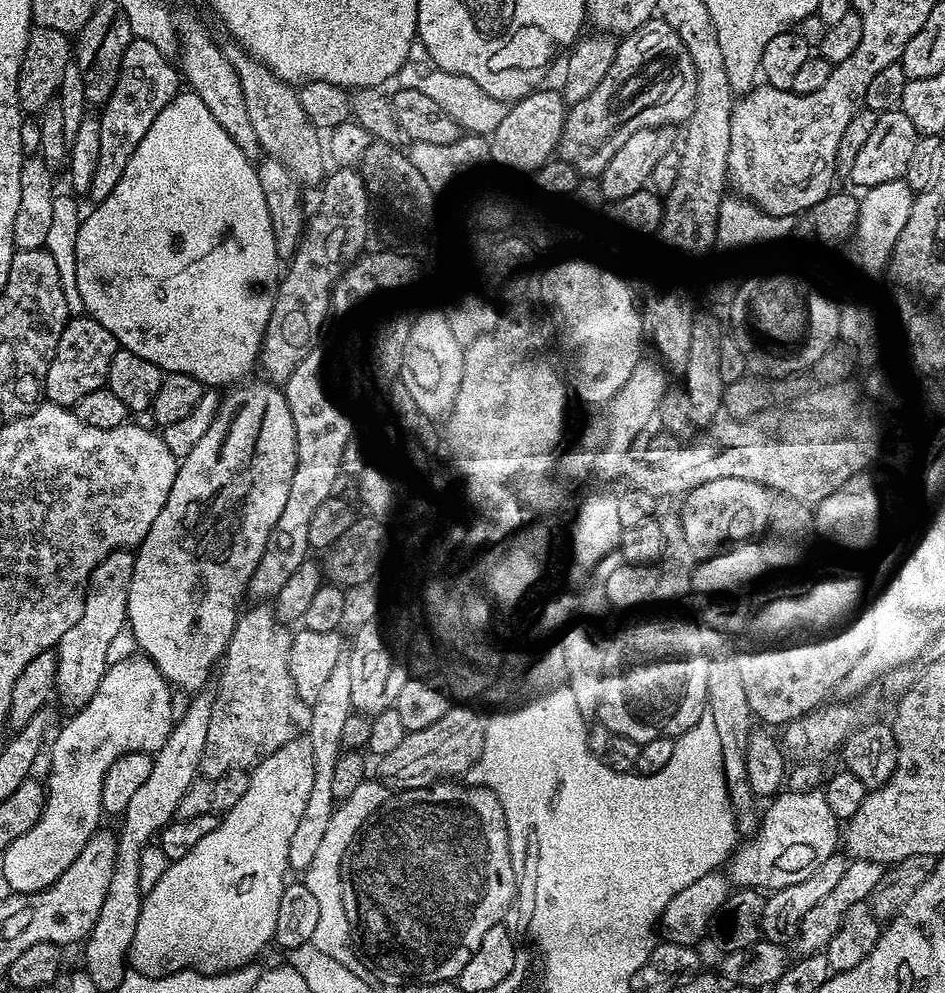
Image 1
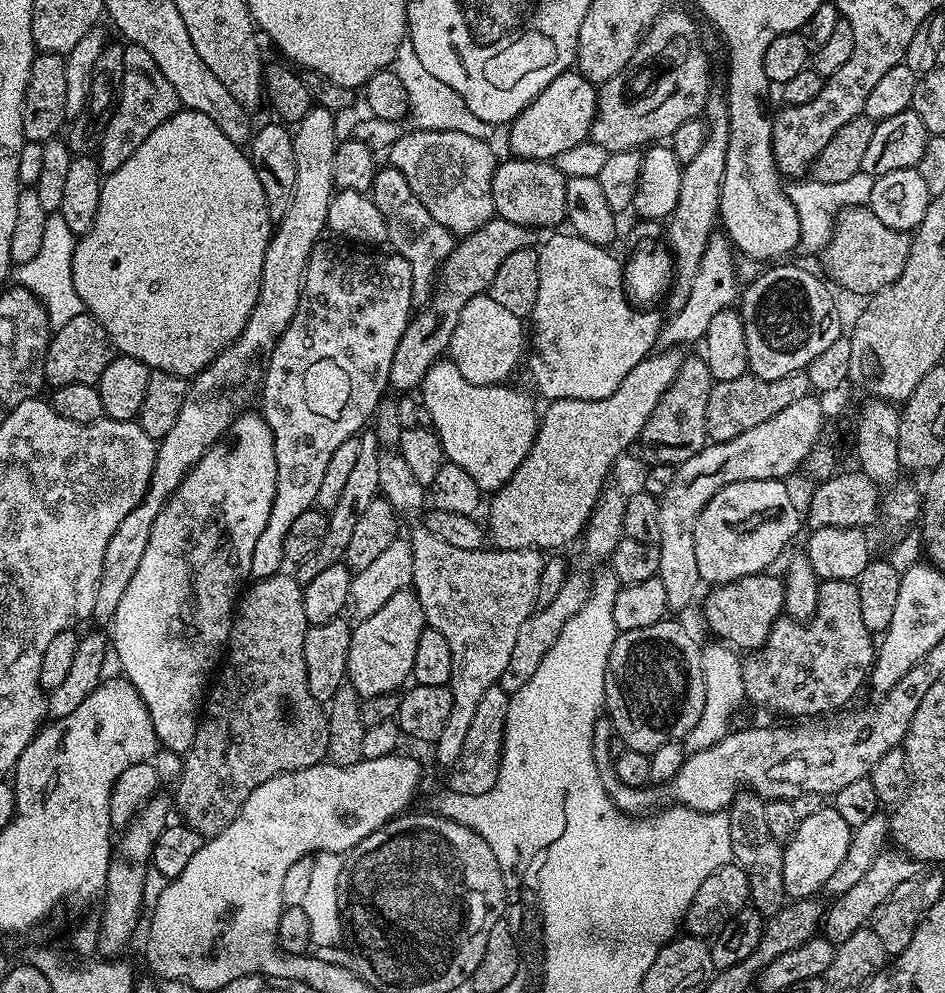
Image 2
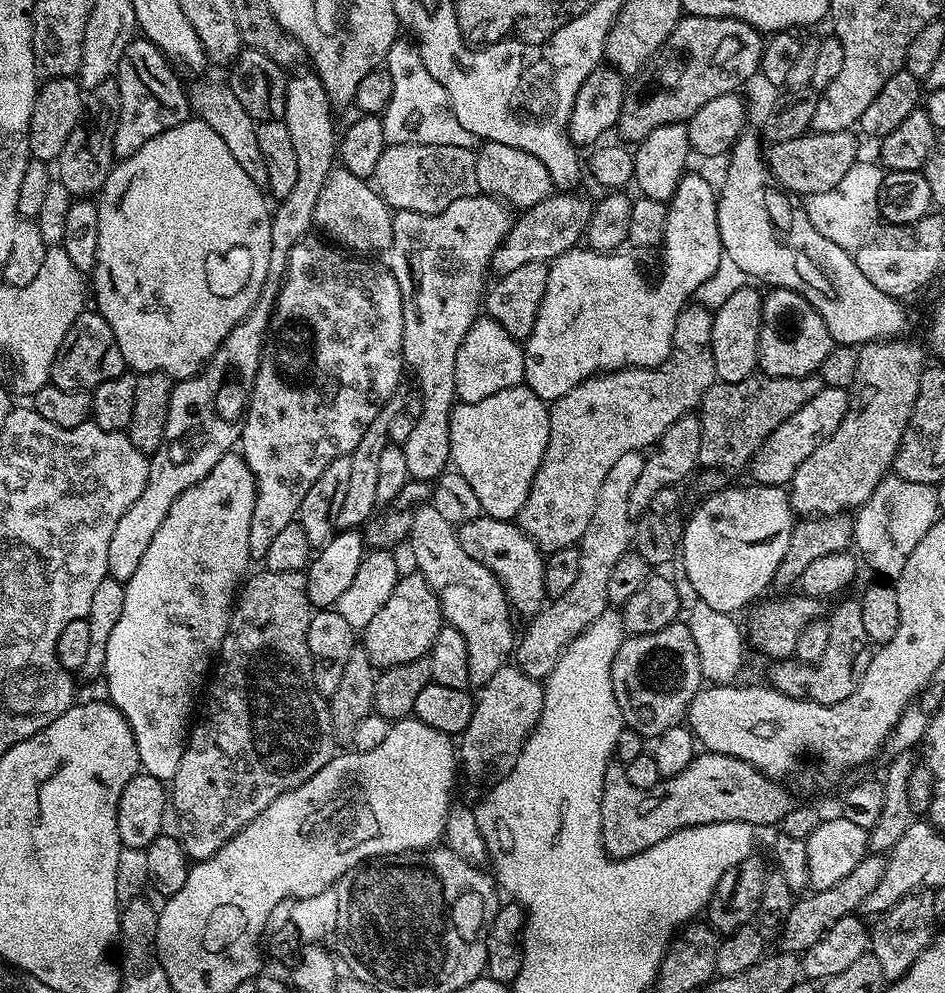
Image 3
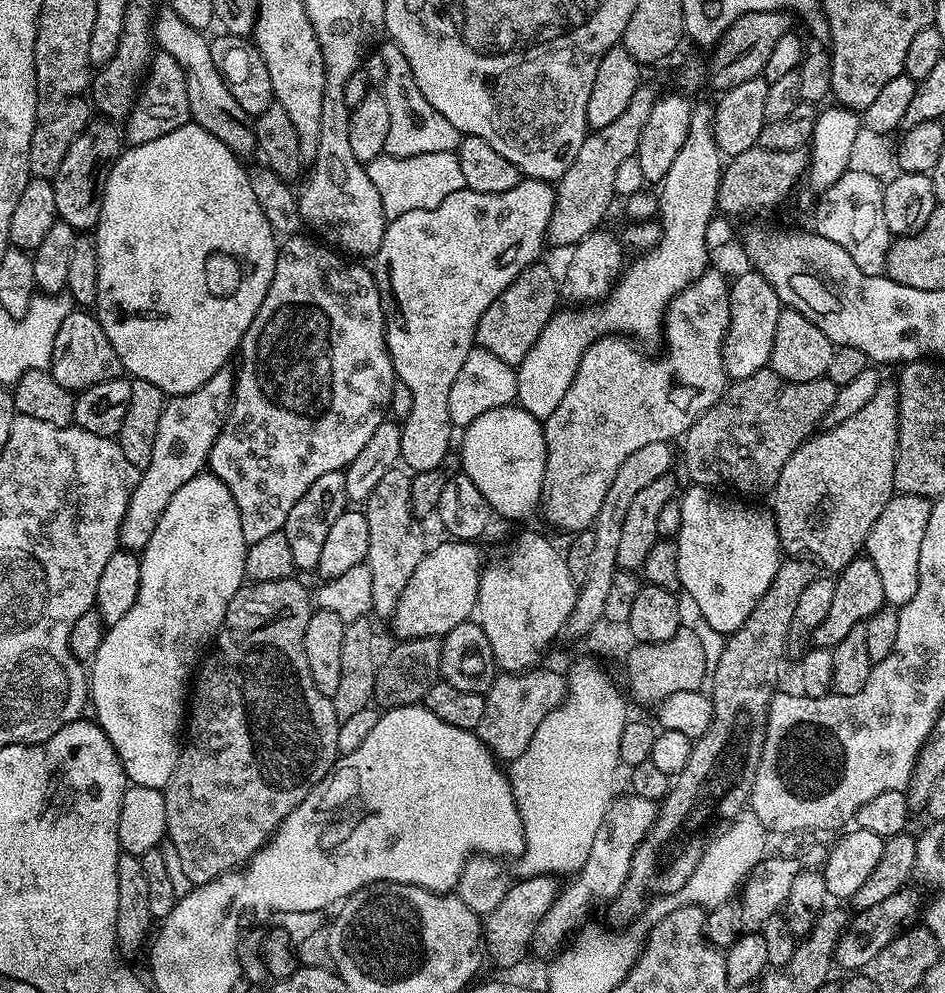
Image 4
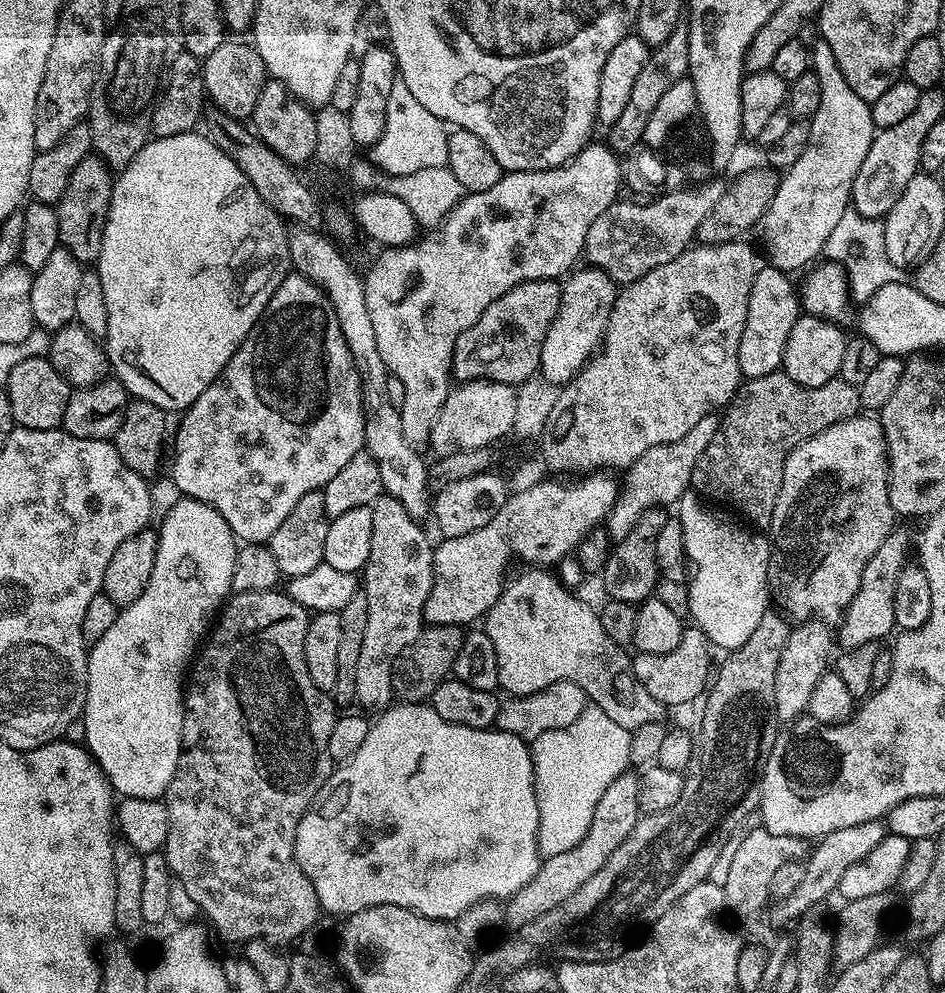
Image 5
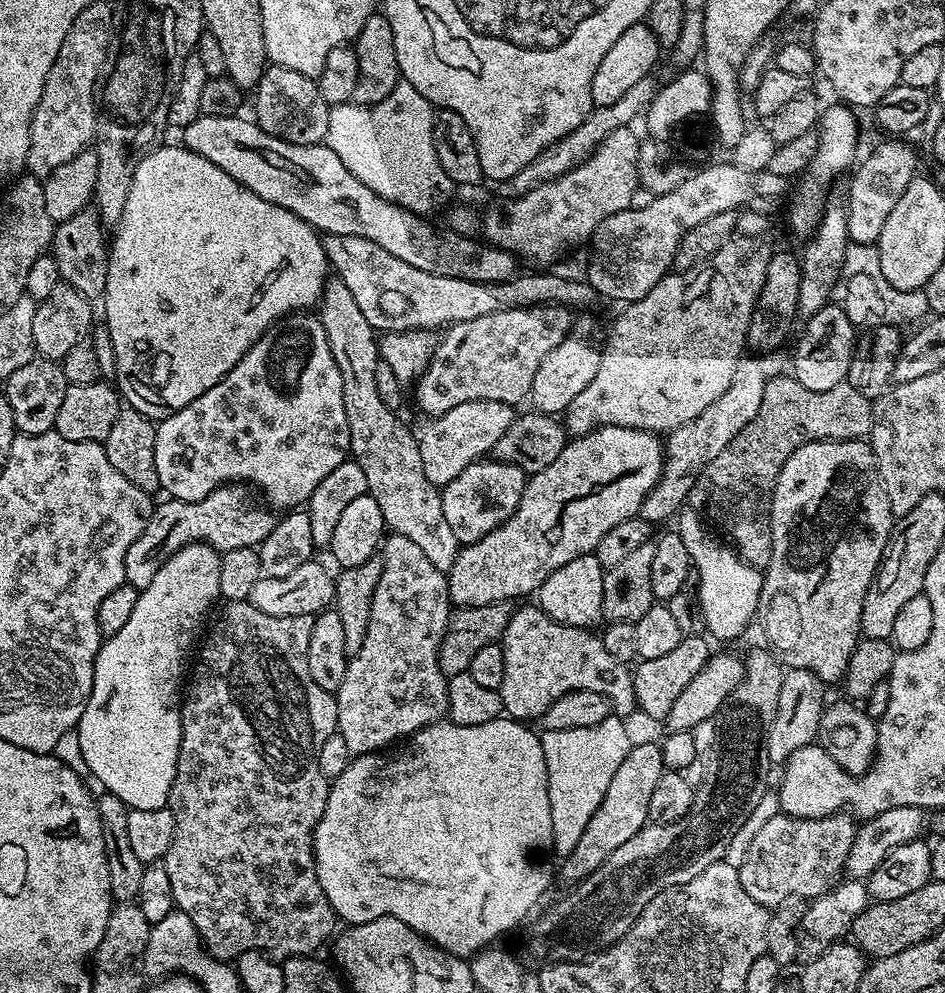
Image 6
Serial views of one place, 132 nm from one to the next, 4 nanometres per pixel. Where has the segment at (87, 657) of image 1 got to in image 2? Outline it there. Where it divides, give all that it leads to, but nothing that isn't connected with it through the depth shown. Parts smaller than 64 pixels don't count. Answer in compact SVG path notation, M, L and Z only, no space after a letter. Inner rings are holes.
M314 106L295 125L292 132L296 175L294 190L290 206L286 206L286 214L275 221L274 231L268 240L254 310L249 314L240 337L218 358L214 358L209 368L201 370L191 381L188 398L182 410L178 410L178 422L174 422L174 426L170 426L170 434L159 441L154 470L150 474L150 486L142 502L138 502L138 506L134 506L134 510L130 510L130 514L118 522L118 530L114 530L110 542L106 542L106 554L102 554L102 566L96 581L94 610L91 614L93 621L111 621L118 602L122 602L122 594L126 594L126 586L130 586L130 578L134 578L134 570L138 570L138 562L142 562L146 542L150 542L154 518L164 509L164 503L176 492L184 476L199 462L205 450L233 427L236 396L228 391L228 384L238 383L240 375L251 370L251 360L259 348L268 350L273 347L286 330L290 318L294 318L294 310L298 310L308 255L325 235L328 207L337 191L334 182L334 150L338 143L336 120L337 117L329 108Z

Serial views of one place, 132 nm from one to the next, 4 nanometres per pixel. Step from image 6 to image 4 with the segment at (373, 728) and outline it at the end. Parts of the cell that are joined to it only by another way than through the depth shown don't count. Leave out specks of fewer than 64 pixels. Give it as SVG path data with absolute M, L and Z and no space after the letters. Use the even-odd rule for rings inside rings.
M397 466L386 470L386 475L382 477L382 482L370 490L370 498L363 505L362 511L366 518L366 526L370 526L370 546L368 547L368 559L366 561L372 582L372 612L375 615L390 618L398 606L398 598L402 598L402 590L406 590L406 582L414 575L414 570L418 562L422 562L426 551L424 544L424 532L420 529L421 521L412 512L410 502L410 482L412 476L403 467Z

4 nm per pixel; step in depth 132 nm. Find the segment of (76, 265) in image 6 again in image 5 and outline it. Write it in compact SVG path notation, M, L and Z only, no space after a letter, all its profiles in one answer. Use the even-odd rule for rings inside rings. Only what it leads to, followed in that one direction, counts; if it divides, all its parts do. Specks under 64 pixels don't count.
M99 154L82 158L82 162L78 162L70 178L70 186L66 186L66 194L62 194L59 204L55 205L61 245L70 250L70 254L74 254L81 266L95 265L100 259L102 234L106 230L113 179L113 169Z

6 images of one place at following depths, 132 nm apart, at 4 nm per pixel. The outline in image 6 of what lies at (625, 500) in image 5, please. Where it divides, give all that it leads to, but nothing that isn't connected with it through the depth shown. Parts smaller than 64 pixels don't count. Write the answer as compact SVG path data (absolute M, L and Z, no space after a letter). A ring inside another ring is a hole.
M741 359L738 370L734 370L734 378L730 378L730 390L718 398L718 402L710 402L706 410L698 418L678 426L672 432L667 433L664 445L664 469L650 494L640 507L640 516L643 520L659 522L659 520L671 521L685 507L690 490L698 478L700 471L706 465L718 458L718 453L730 446L734 434L758 414L758 406L762 406L762 390L766 390L766 382L770 378L770 372L764 369L760 360Z

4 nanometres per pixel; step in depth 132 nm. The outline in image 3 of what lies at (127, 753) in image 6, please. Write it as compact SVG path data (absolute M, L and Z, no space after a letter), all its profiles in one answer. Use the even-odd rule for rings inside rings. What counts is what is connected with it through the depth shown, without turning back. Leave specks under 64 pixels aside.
M221 466L210 470L206 478L202 478L190 490L186 490L170 506L166 518L162 518L162 526L154 534L146 555L142 557L142 563L138 570L134 570L134 578L130 578L124 584L124 605L122 606L122 618L114 626L110 634L110 642L106 642L106 662L102 673L103 679L108 679L107 699L116 709L123 714L126 722L130 722L134 742L138 746L138 758L143 771L149 772L154 778L168 782L171 781L174 770L178 770L178 762L184 753L184 746L188 742L190 721L193 719L192 703L196 700L196 691L205 683L210 669L214 664L214 657L219 653L224 636L228 633L228 620L232 616L234 601L238 595L238 589L245 579L244 571L250 565L248 547L250 546L250 518L254 515L254 502L256 501L256 479L252 471L246 466L240 468L227 468Z

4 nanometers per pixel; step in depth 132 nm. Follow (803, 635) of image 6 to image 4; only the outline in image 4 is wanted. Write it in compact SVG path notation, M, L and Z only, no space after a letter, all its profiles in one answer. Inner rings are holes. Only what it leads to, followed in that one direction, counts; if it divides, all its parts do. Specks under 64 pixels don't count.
M890 382L881 383L878 394L854 414L854 418L846 418L846 422L834 424L825 427L808 437L798 450L794 450L792 457L782 466L782 474L778 474L778 482L774 491L771 493L772 505L771 511L776 517L776 533L780 539L780 547L789 557L807 558L815 562L821 569L829 568L829 573L839 573L850 561L857 559L861 555L862 549L867 542L867 535L870 534L871 527L878 521L878 516L882 514L888 503L894 497L894 462L896 461L896 447L898 446L898 394L896 393L896 384Z

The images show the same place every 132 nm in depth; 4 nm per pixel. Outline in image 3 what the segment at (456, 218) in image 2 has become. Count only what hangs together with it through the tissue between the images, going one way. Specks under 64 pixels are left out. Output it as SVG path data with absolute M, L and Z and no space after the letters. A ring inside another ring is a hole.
M388 144L382 158L378 158L374 187L389 209L434 216L444 212L450 202L480 192L476 152L462 146Z

